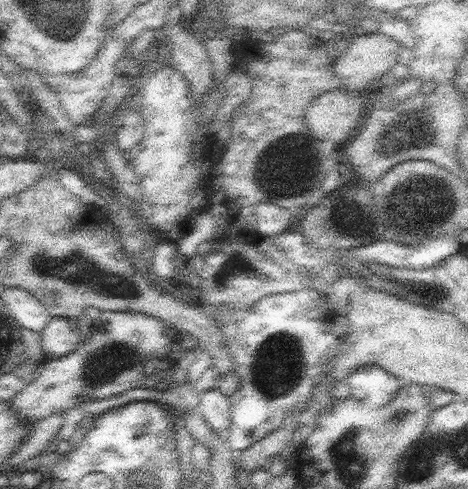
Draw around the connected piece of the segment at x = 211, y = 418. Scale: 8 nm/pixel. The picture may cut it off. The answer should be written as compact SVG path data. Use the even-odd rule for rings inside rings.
M214 386L201 394L198 405L207 426L214 432L230 430L231 425L231 402L217 386Z

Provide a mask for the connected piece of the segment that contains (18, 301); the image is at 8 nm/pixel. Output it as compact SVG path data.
M8 288L2 293L1 298L10 312L11 320L18 322L22 328L43 331L53 318L36 296L22 288Z

